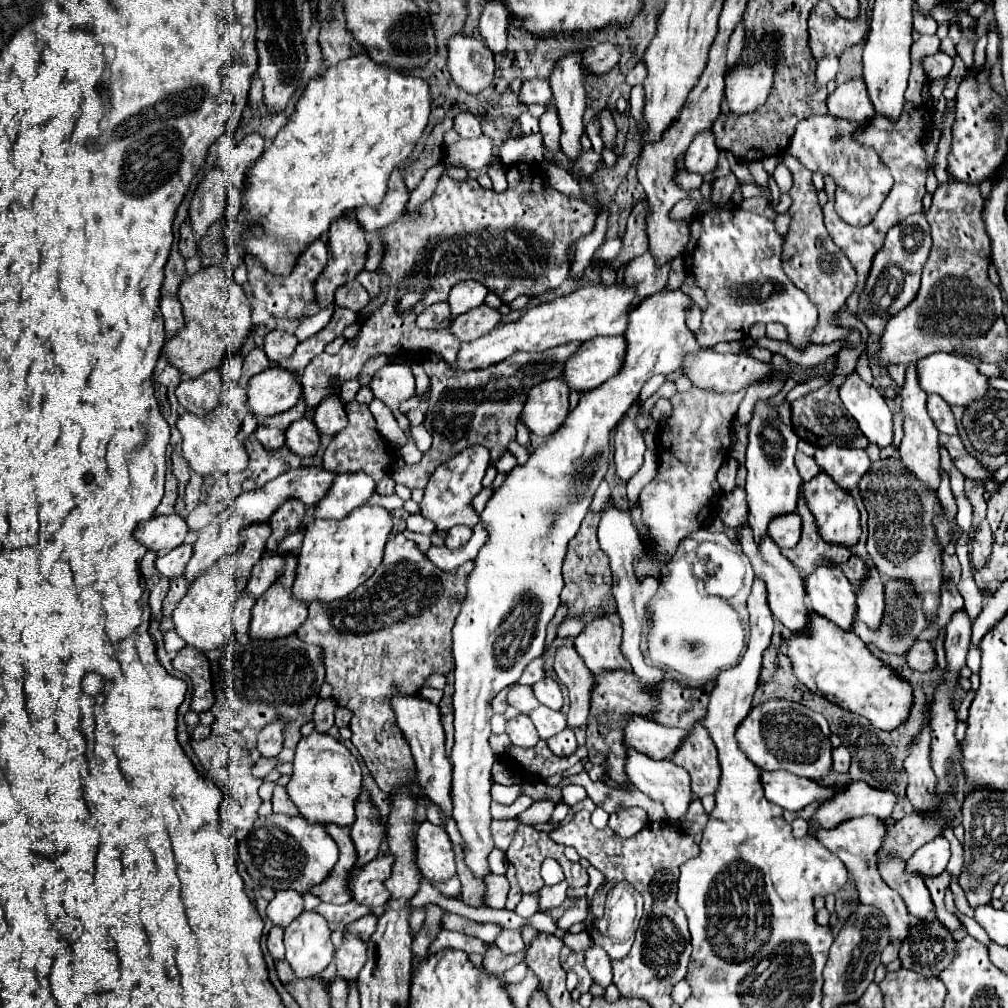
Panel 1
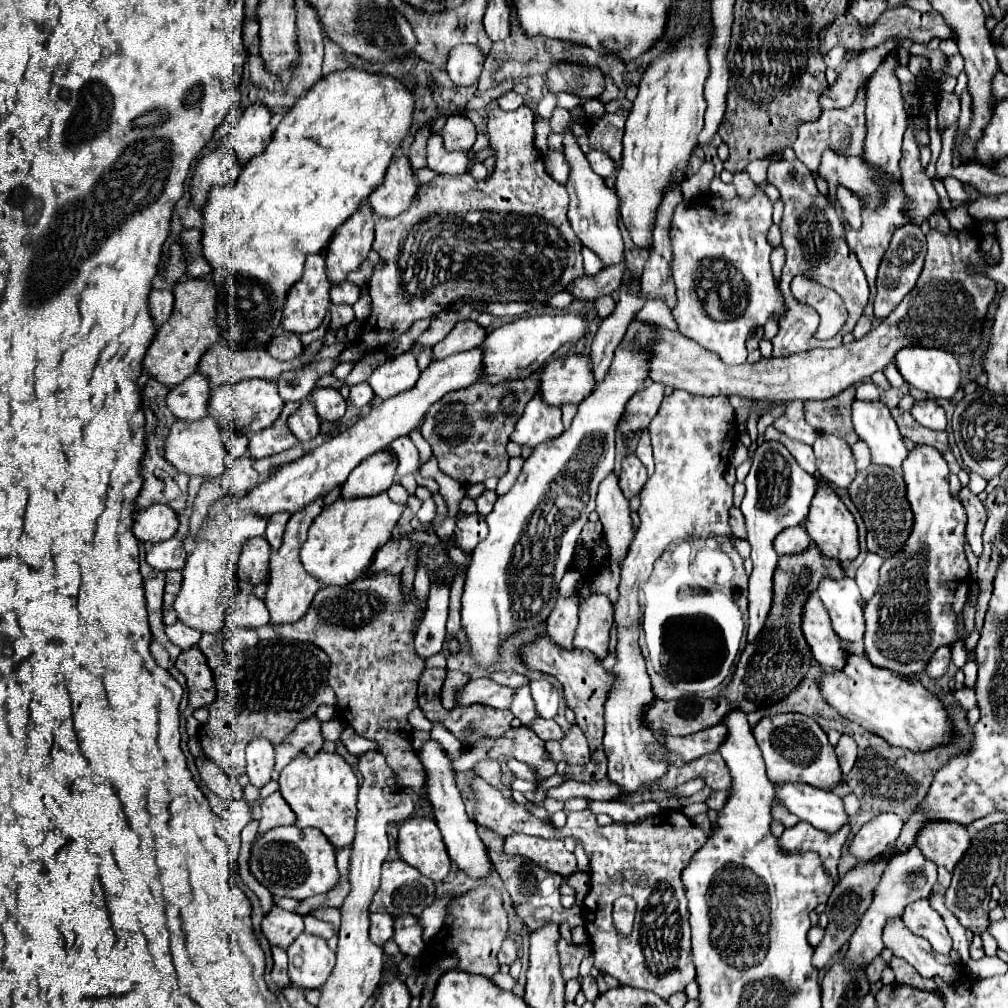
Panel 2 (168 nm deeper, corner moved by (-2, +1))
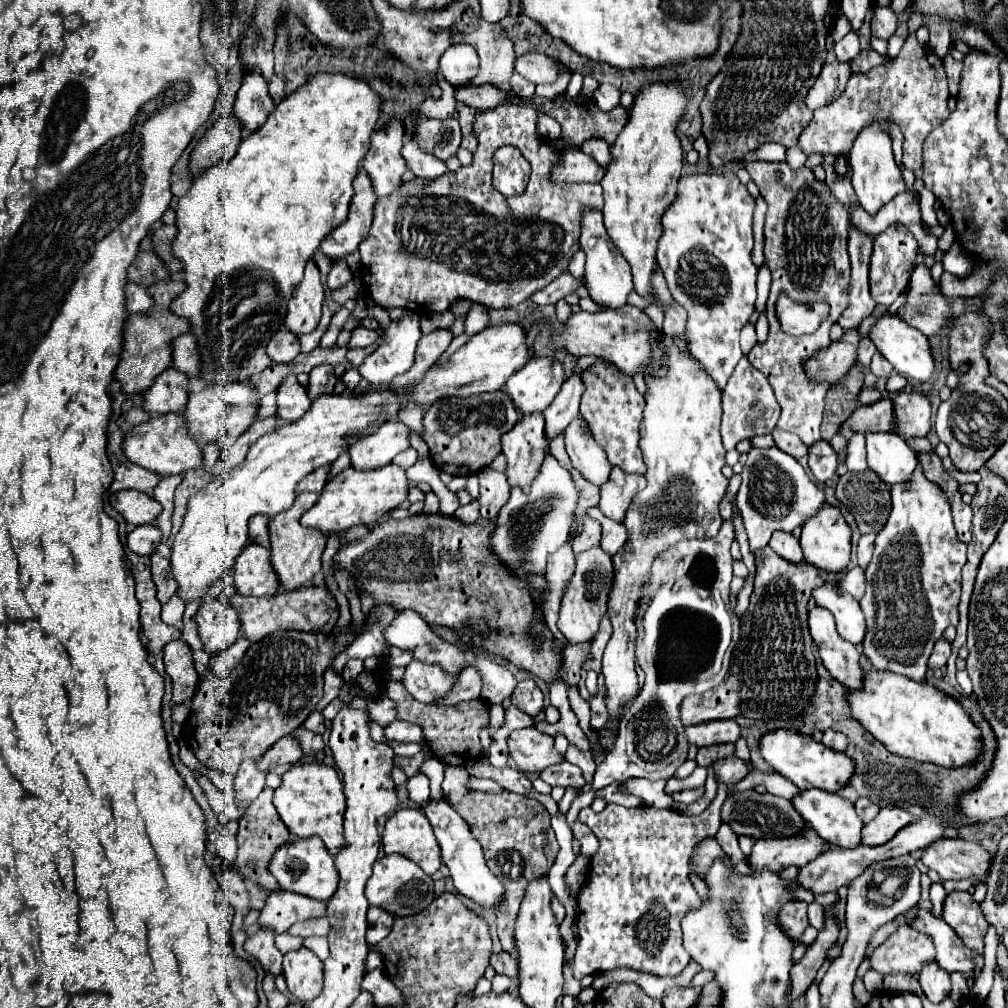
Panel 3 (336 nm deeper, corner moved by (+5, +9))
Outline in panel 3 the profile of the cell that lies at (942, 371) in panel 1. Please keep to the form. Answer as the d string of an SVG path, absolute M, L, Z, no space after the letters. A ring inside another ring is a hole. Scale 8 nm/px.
M889 316L873 324L869 330L869 338L875 342L877 350L891 362L895 372L899 372L901 376L917 382L927 382L935 374L935 356L933 356L929 338L919 330L901 322L897 316Z

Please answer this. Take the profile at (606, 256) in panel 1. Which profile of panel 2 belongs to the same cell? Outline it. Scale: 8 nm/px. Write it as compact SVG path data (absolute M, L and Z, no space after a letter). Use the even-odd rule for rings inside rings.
M582 248L582 256L584 256L584 274L586 276L594 276L600 270L600 258L596 258L596 254L592 254L592 250Z

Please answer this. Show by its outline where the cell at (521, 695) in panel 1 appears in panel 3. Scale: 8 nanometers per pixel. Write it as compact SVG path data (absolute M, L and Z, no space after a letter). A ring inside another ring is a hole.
M413 660L405 668L405 676L403 676L405 688L419 702L443 700L457 682L459 682L459 674L457 678L449 678L449 674L441 674L441 666L433 666L417 660Z

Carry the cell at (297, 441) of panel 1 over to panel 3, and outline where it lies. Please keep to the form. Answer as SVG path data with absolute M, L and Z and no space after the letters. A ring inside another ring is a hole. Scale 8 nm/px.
M289 376L281 382L277 394L277 416L285 422L297 422L309 410L311 400L307 396L307 388L297 382L295 376Z

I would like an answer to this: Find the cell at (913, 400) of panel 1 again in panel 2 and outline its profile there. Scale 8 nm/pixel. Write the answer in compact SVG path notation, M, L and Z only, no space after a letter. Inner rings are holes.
M916 446L908 452L902 470L914 524L904 546L880 568L880 586L864 610L864 644L874 666L916 676L940 646L968 638L968 632L958 630L956 624L970 590L970 566L964 550L966 510L950 492L950 470L942 454L930 446Z

